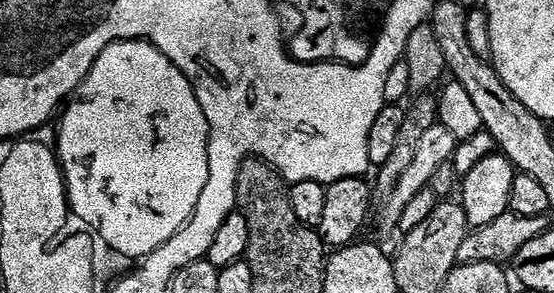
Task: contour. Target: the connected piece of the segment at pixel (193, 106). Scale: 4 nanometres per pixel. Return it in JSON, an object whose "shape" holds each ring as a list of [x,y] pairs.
{"shape":[[[119,40],[117,44],[106,46],[102,54],[94,62],[94,66],[86,74],[84,81],[72,93],[72,112],[68,112],[68,120],[64,120],[64,136],[60,136],[61,151],[64,164],[67,164],[69,184],[72,192],[88,192],[88,208],[92,208],[92,224],[96,226],[96,216],[100,216],[100,232],[105,239],[112,241],[116,248],[143,258],[154,254],[158,246],[170,242],[182,226],[194,214],[198,206],[198,198],[202,198],[202,189],[206,187],[206,178],[210,178],[210,158],[208,157],[208,114],[202,110],[200,98],[194,94],[186,74],[178,70],[178,66],[166,54],[149,44],[147,40]]]}

